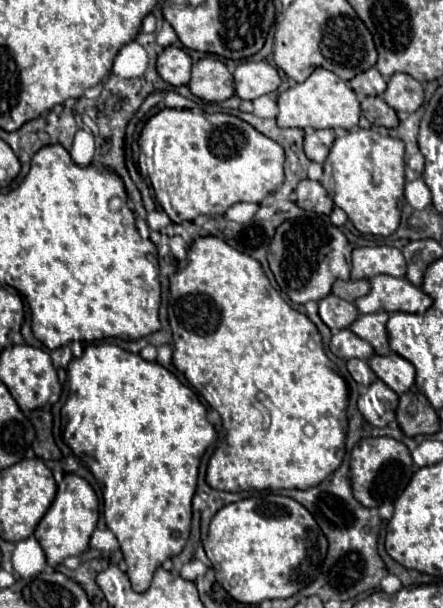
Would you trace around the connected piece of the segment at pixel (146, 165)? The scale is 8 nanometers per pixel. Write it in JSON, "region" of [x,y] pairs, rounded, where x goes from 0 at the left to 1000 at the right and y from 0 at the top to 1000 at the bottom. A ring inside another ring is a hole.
{"region":[[[368,179],[345,189],[314,222],[312,275],[345,304],[350,331],[386,357],[391,367],[436,363],[449,354],[508,354],[508,347],[540,334],[589,334],[612,314],[639,301],[639,242],[576,215],[562,202],[512,186],[465,186],[438,179]]]}

